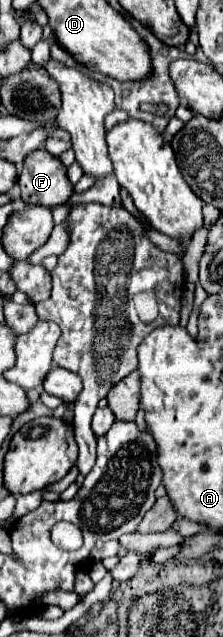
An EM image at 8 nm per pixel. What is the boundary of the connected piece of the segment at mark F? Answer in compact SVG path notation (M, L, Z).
M35 149L25 157L17 183L27 205L57 207L73 193L65 165L47 149Z

